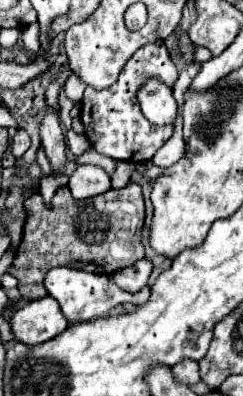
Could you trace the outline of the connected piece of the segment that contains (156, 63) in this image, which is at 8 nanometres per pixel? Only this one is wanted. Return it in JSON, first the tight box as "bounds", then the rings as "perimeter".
{"bounds":[81,40,175,164],"perimeter":[[[157,40],[155,44],[147,44],[147,46],[139,48],[131,56],[131,60],[125,64],[123,72],[119,74],[119,80],[111,88],[101,90],[101,92],[97,92],[93,88],[85,88],[85,96],[81,102],[81,122],[85,126],[85,134],[91,142],[91,146],[99,154],[109,156],[113,160],[143,164],[143,162],[149,162],[153,158],[153,154],[171,138],[173,130],[153,126],[141,114],[141,108],[137,102],[139,84],[143,84],[143,80],[147,80],[149,76],[165,76],[165,74],[161,74],[161,72],[165,72],[165,68],[175,68],[175,62],[171,60],[165,44],[161,40]]]}

